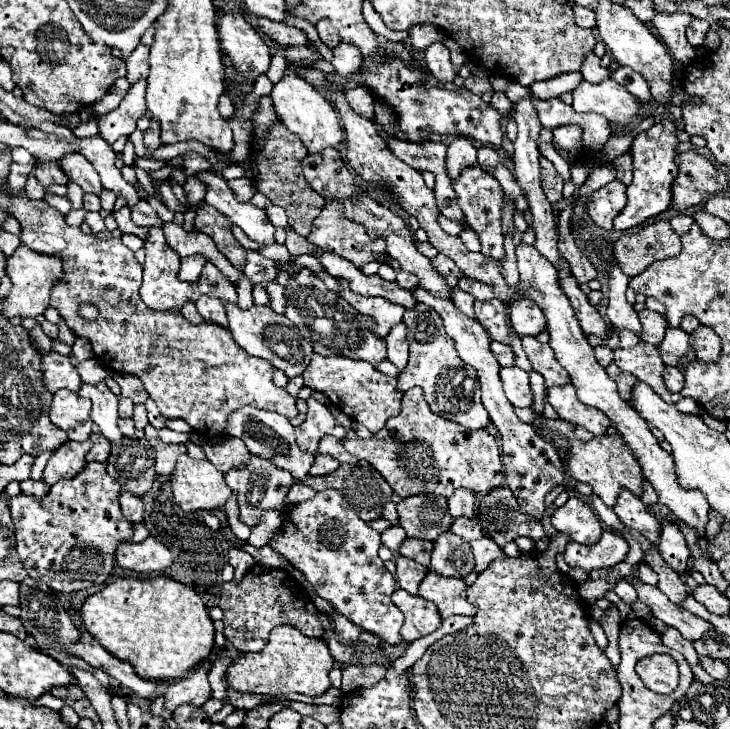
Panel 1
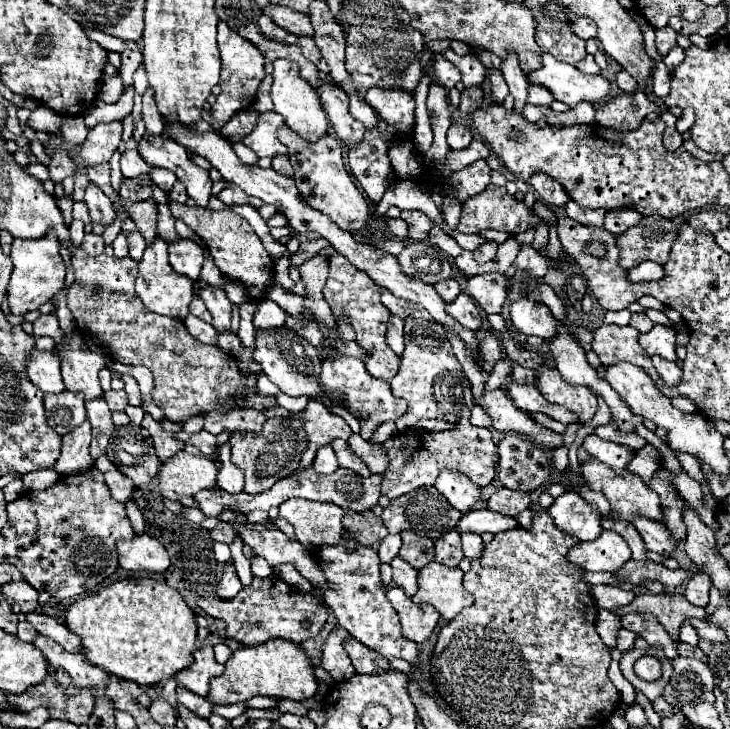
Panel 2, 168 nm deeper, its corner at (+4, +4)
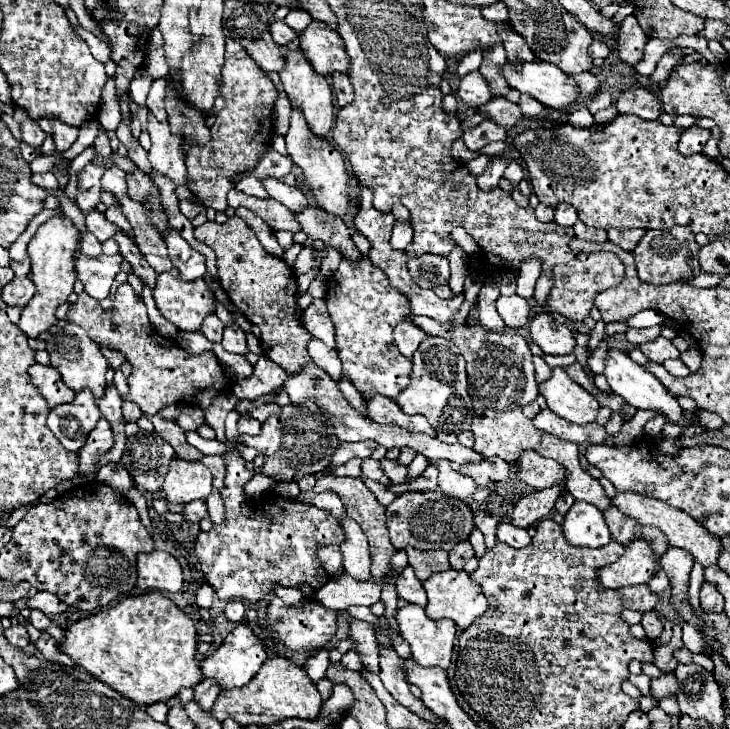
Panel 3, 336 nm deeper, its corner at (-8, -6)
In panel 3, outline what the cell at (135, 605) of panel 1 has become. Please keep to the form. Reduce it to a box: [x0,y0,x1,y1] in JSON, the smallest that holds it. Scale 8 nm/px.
[60,592,204,706]

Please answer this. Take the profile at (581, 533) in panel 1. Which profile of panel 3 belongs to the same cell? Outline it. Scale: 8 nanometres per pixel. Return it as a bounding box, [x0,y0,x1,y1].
[562,500,612,548]

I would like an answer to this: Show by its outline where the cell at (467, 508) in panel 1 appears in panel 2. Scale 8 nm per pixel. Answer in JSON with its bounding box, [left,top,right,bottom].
[434,470,480,514]

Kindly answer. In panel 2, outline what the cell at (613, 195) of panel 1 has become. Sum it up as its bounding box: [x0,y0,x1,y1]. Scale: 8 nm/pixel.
[566,202,604,226]

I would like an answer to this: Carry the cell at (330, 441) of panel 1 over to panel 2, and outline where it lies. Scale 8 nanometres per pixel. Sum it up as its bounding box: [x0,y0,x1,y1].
[332,440,372,476]

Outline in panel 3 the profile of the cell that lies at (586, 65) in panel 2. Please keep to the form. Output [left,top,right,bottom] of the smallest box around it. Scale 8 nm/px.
[574,72,600,96]

